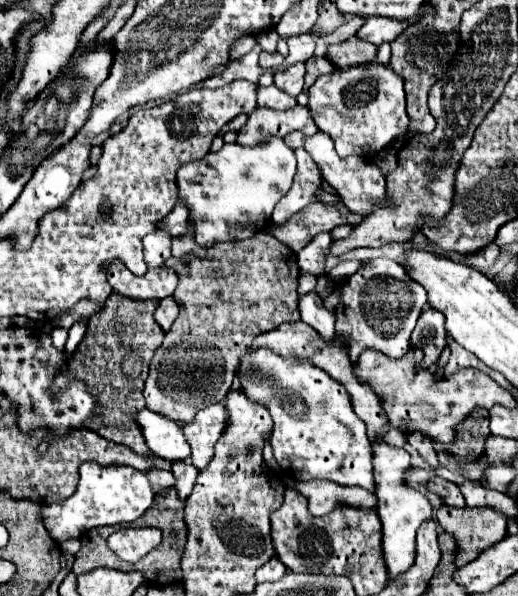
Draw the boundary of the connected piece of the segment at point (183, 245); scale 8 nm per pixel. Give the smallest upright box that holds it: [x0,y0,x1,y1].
[172,228,202,258]

